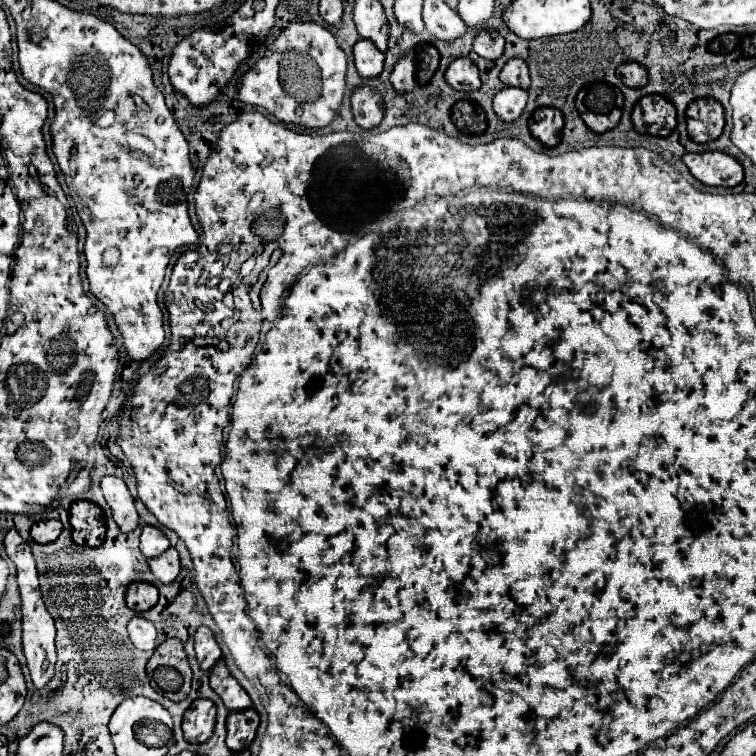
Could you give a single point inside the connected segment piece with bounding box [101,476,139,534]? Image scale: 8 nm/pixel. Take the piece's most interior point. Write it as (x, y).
(122, 506)

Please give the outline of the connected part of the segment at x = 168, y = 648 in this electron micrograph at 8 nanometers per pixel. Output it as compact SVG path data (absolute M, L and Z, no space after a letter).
M169 638L169 640L161 642L161 644L155 648L151 660L147 662L147 674L153 676L153 672L155 672L157 666L171 666L171 668L175 668L175 670L179 670L179 672L183 674L183 680L185 680L185 682L183 682L181 690L175 692L175 694L165 694L165 696L169 696L173 702L185 700L187 694L189 694L189 690L191 690L193 672L191 672L191 668L189 668L189 662L187 662L187 654L185 654L185 650L183 650L183 644L181 644L177 638Z

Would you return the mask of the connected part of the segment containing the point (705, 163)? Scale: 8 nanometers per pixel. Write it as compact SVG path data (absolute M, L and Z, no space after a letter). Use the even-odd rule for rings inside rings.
M719 150L685 154L683 162L691 174L707 186L737 186L743 180L743 166L733 156Z

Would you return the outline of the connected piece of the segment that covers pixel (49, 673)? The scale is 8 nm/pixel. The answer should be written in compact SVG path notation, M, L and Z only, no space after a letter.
M13 528L5 536L5 552L13 560L17 568L17 584L19 584L19 594L21 594L21 622L23 622L23 654L27 658L27 668L31 672L35 688L43 688L51 678L53 678L53 668L55 668L55 624L51 614L47 612L41 592L39 592L39 574L35 568L35 560L31 554L29 544L19 536L19 532Z

